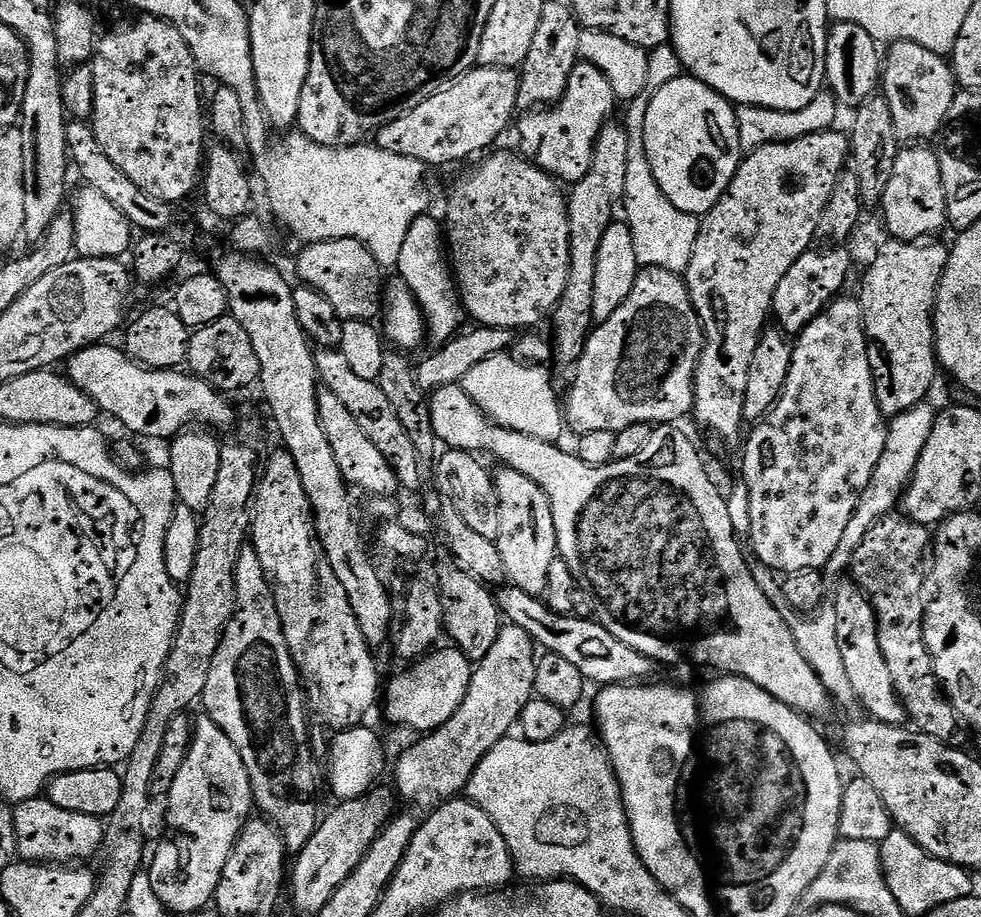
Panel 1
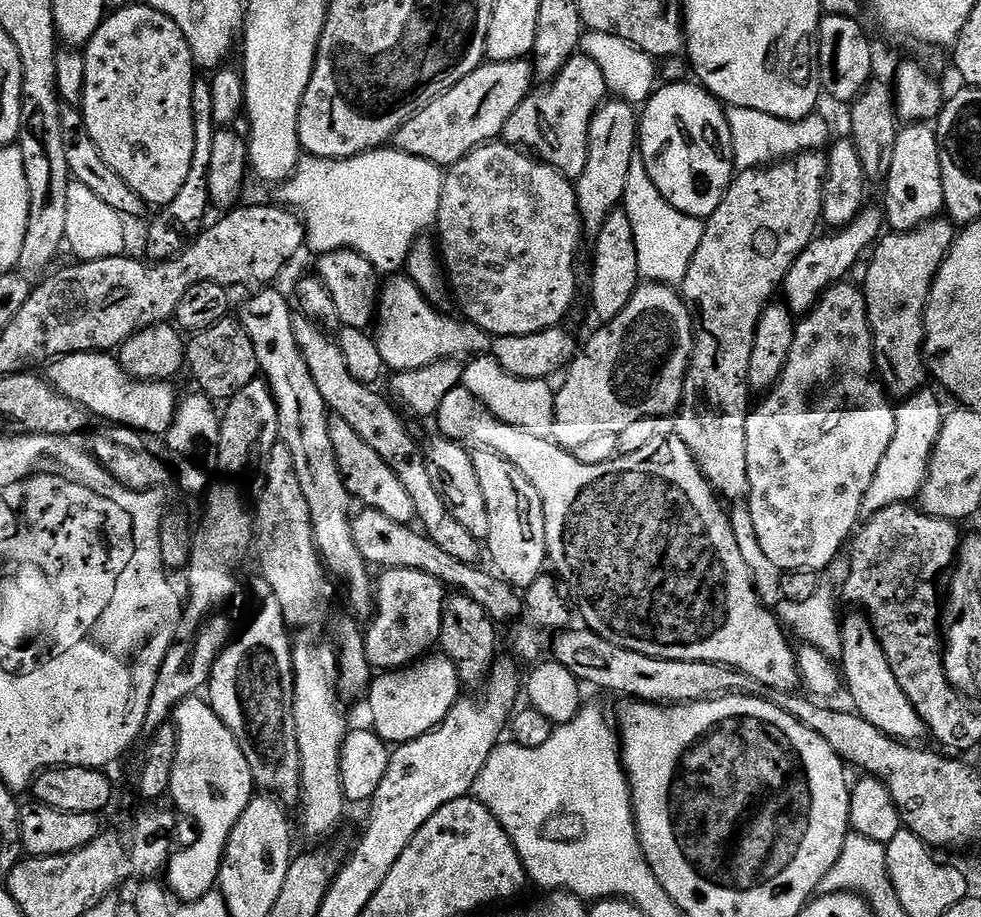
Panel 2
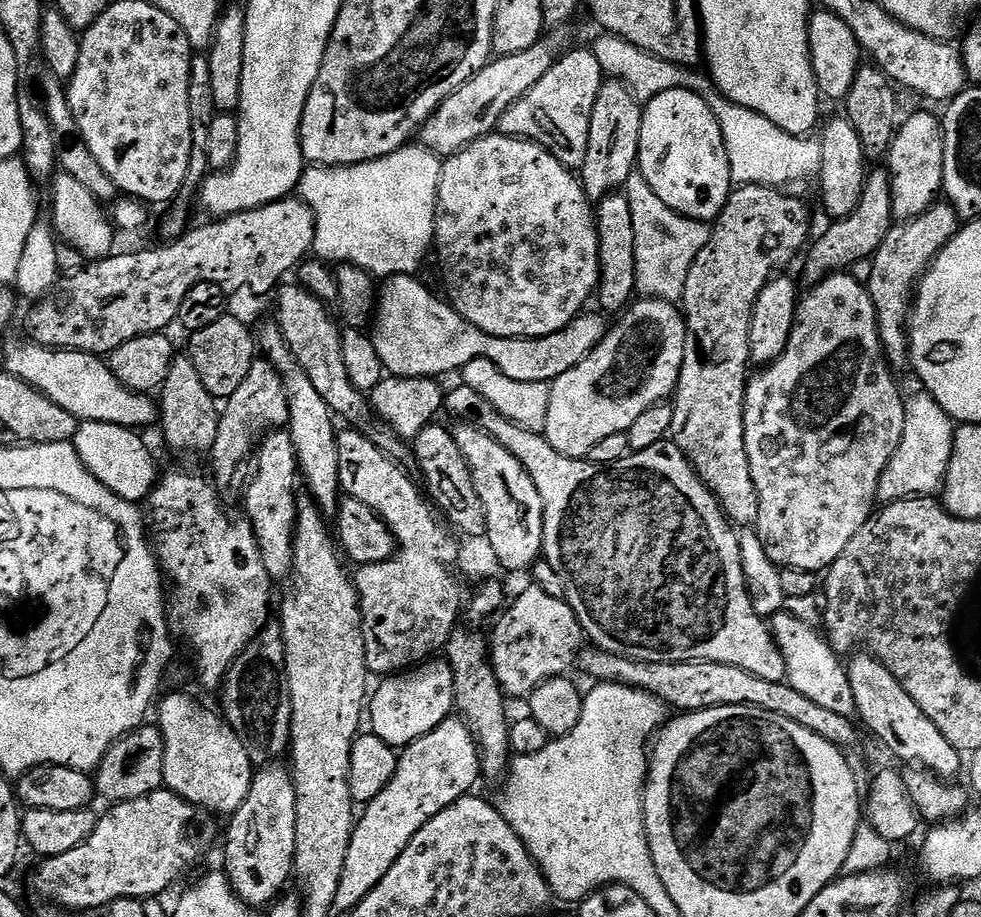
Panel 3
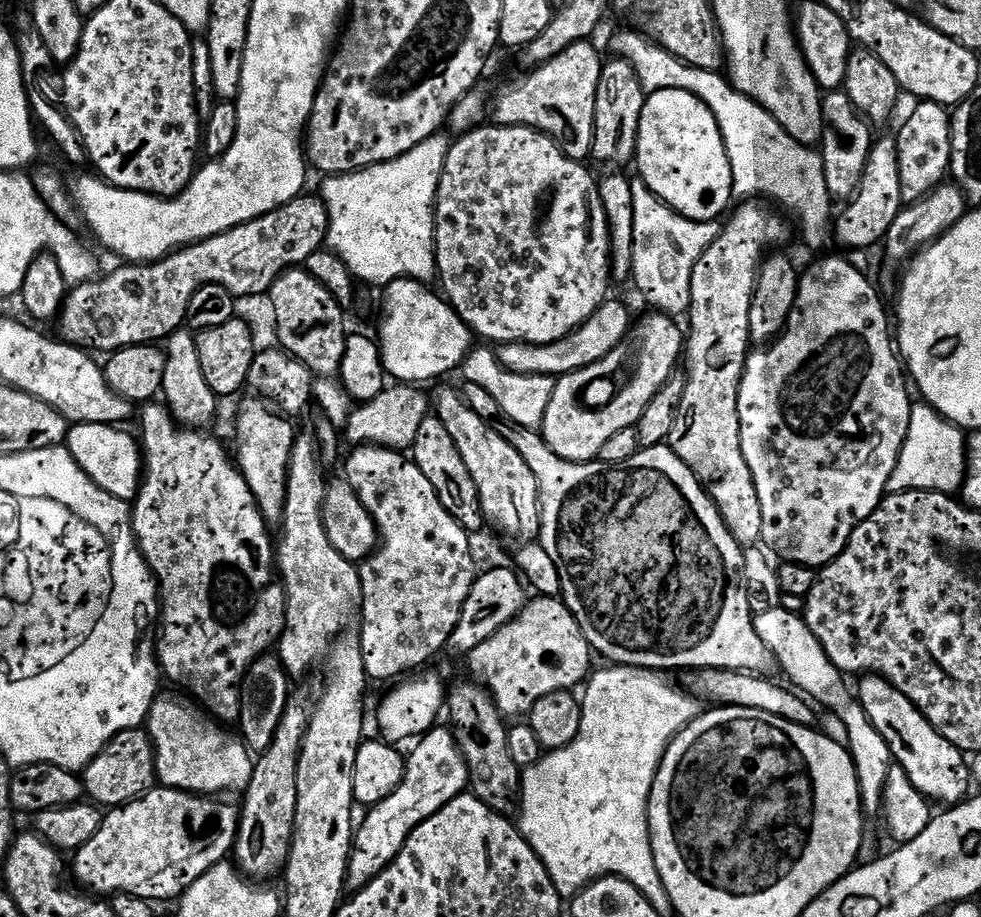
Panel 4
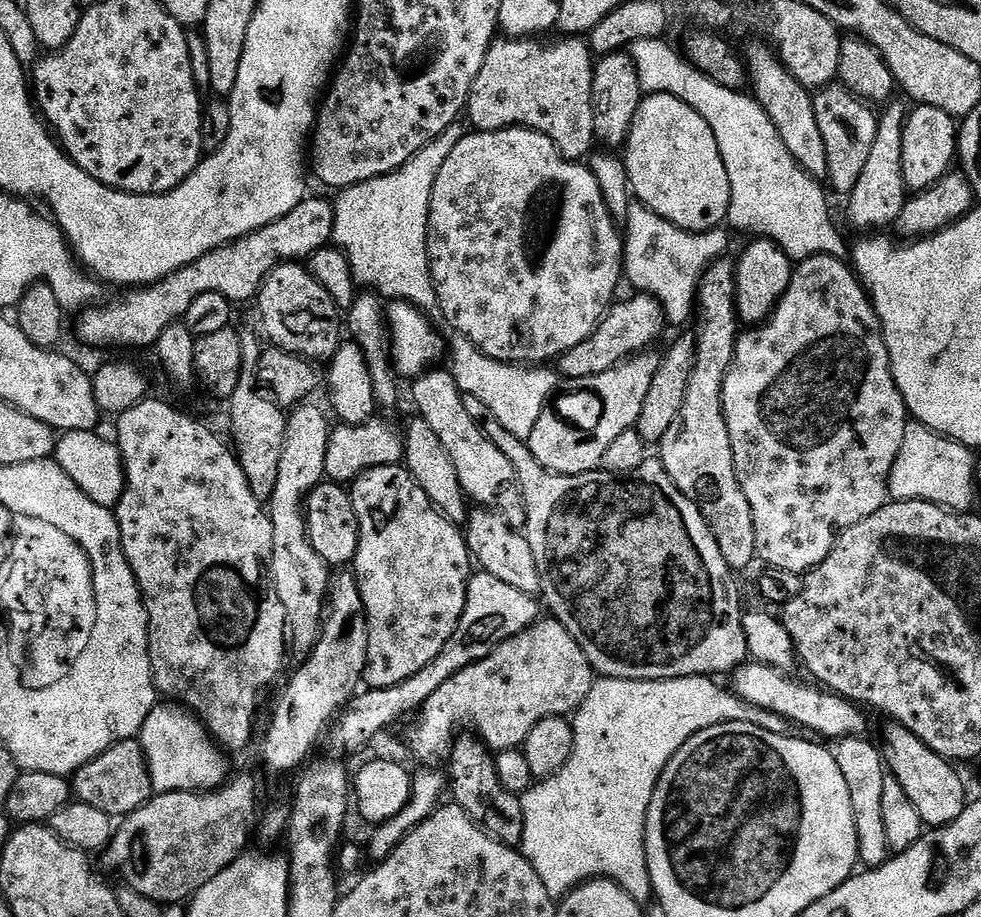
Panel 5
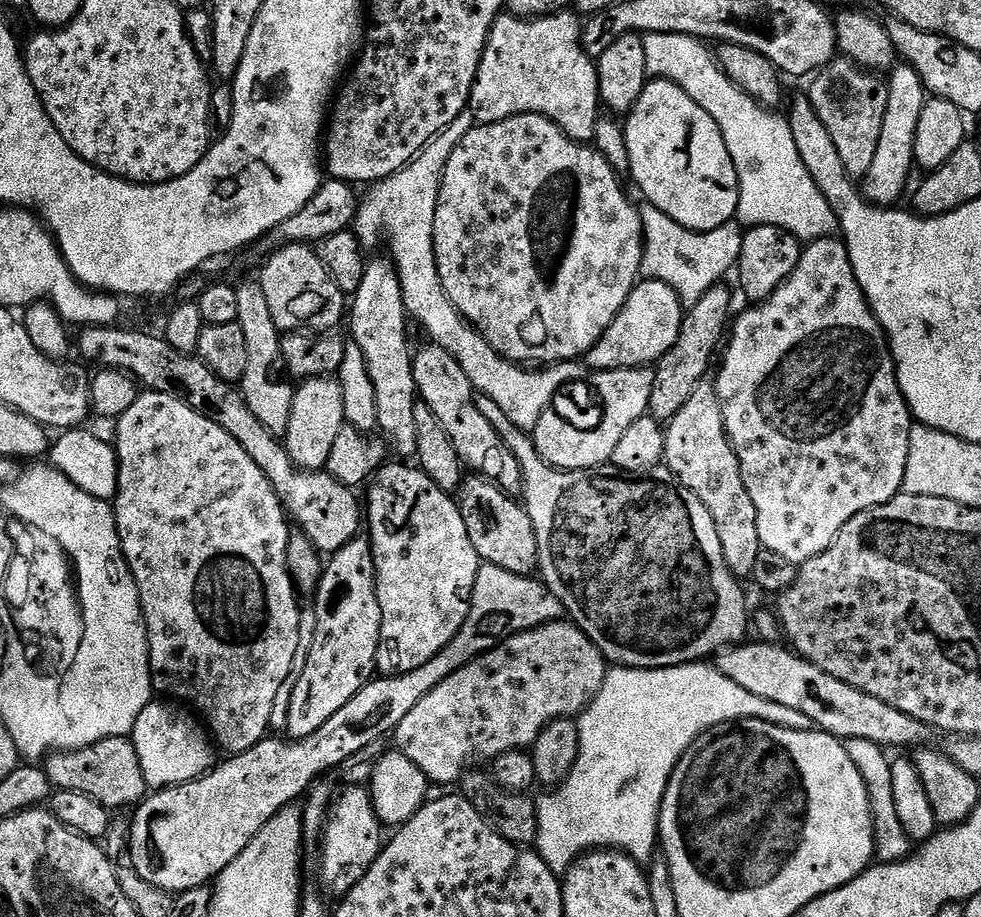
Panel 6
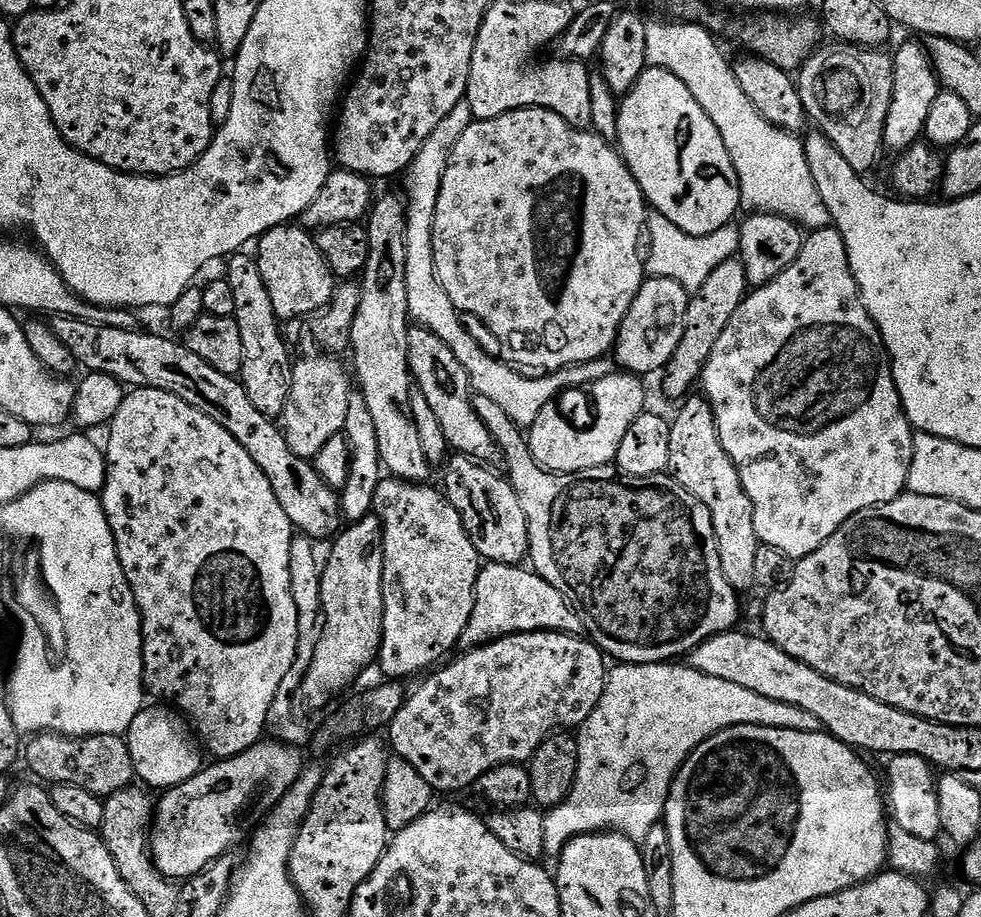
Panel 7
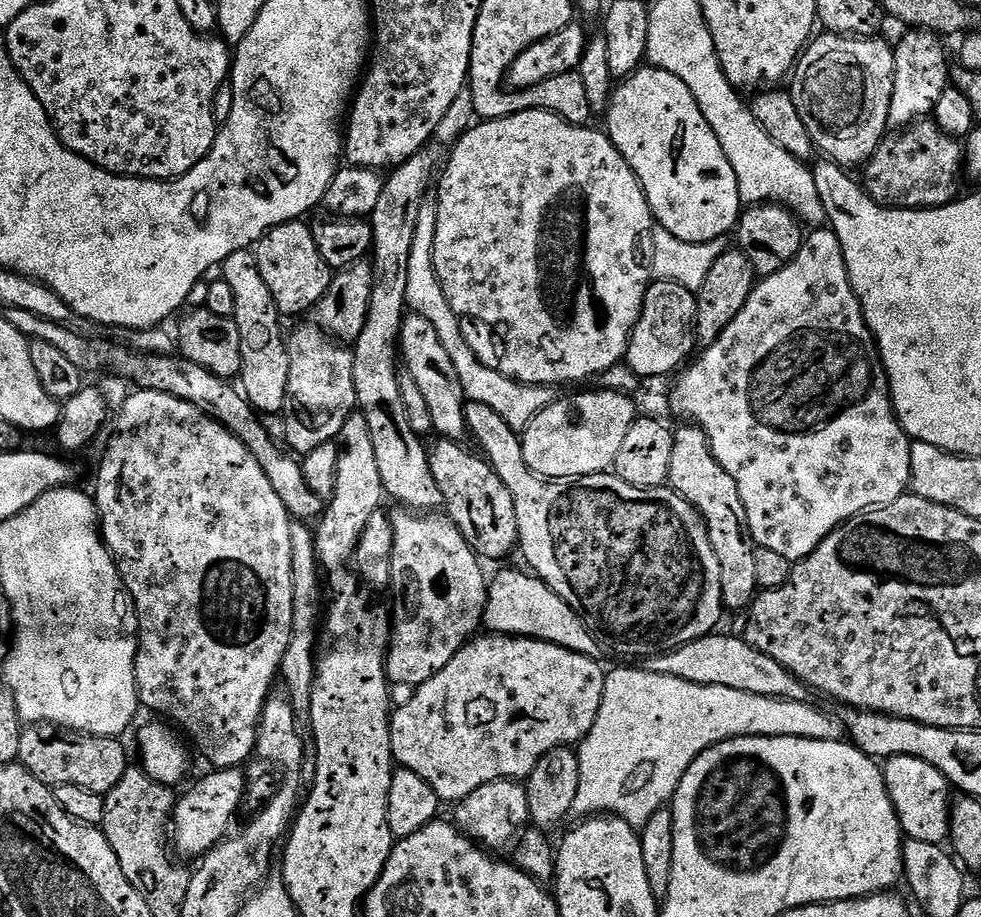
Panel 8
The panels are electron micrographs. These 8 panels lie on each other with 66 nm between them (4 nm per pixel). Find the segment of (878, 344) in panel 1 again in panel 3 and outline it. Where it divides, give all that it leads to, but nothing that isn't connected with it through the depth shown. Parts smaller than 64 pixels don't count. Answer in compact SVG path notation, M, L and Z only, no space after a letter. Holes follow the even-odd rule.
M937 202L912 220L893 223L886 238L882 238L882 246L878 246L875 256L871 257L872 273L866 279L866 287L876 307L884 357L893 369L907 369L910 364L908 325L920 279L926 275L939 252L956 237L961 227L960 215L953 210L951 204Z

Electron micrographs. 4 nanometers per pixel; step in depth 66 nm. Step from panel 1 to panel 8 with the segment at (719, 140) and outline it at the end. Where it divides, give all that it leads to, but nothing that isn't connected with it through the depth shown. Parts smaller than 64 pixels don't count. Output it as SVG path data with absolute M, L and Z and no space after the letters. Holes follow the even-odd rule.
M642 66L638 71L632 73L631 76L621 79L615 85L611 94L611 100L608 103L606 120L608 120L606 135L611 138L612 145L622 154L622 158L626 158L630 170L634 170L638 182L644 188L648 204L652 207L655 223L659 227L670 230L670 234L674 234L674 238L682 238L682 242L719 240L727 237L726 234L731 228L733 231L737 227L742 205L740 203L740 195L738 194L738 178L734 174L734 166L730 166L730 158L726 158L726 150L722 150L722 142L718 142L714 130L710 130L710 122L706 122L702 110L698 110L698 102L694 102L694 94L690 94L690 90L686 90L686 82L682 82L682 78L674 78L674 74L670 74L661 68Z

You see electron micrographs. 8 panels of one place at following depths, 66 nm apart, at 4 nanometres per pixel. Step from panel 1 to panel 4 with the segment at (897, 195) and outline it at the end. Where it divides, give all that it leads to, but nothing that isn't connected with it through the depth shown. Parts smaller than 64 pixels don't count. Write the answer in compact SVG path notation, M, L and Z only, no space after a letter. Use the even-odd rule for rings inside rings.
M929 100L917 105L917 108L905 118L900 132L895 133L898 150L898 178L902 184L902 200L905 205L929 196L939 184L945 183L952 166L952 118L949 109L943 104L935 104Z

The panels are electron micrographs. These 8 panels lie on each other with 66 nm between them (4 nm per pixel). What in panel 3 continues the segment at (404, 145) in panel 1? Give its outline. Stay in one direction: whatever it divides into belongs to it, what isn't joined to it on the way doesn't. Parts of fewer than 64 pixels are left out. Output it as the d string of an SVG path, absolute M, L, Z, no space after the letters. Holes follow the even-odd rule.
M567 27L553 28L545 31L530 50L522 50L522 54L496 56L488 61L488 65L478 70L454 94L450 94L440 103L438 110L432 113L429 120L421 126L418 140L425 148L435 152L441 158L447 158L461 152L478 138L493 135L500 127L502 114L518 102L573 47L572 36Z

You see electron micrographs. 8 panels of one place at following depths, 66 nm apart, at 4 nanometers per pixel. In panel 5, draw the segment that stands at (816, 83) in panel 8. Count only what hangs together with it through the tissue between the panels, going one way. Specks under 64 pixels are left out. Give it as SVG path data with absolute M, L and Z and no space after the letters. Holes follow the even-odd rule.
M833 82L825 84L815 93L814 112L827 146L826 167L832 175L832 184L843 194L851 193L858 178L862 178L862 169L866 167L870 150L874 147L874 138L880 125L877 109L853 92L847 84Z

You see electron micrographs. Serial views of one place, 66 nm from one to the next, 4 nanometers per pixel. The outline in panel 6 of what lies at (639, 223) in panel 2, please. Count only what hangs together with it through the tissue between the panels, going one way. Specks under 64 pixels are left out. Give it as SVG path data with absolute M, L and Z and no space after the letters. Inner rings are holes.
M649 203L640 208L640 221L644 224L644 257L640 263L643 279L666 282L685 309L698 306L702 294L721 283L723 276L739 265L745 234L739 223L729 222L709 232L695 232L683 228Z

